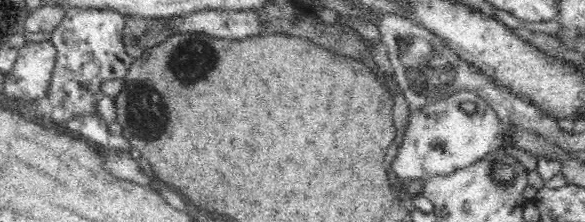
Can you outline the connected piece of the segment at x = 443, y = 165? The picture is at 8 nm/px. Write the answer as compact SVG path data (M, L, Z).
M468 90L454 92L450 97L432 102L430 105L424 105L420 110L412 112L410 109L405 138L399 147L394 163L392 163L392 171L394 171L394 175L398 177L398 181L402 182L402 184L405 181L412 183L420 179L423 185L426 179L430 179L430 177L454 173L456 169L464 169L464 167L480 161L488 153L503 148L503 140L505 139L504 127L501 126L500 119L494 109L477 93Z

